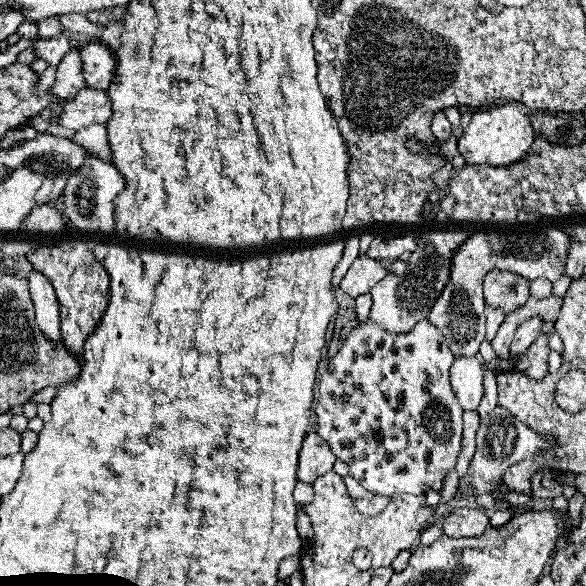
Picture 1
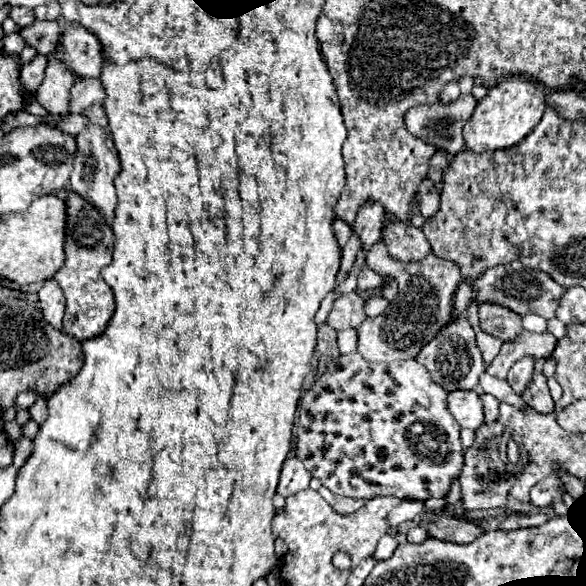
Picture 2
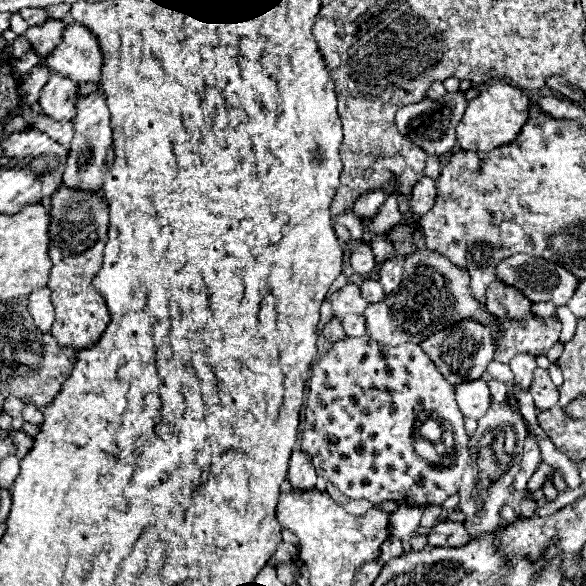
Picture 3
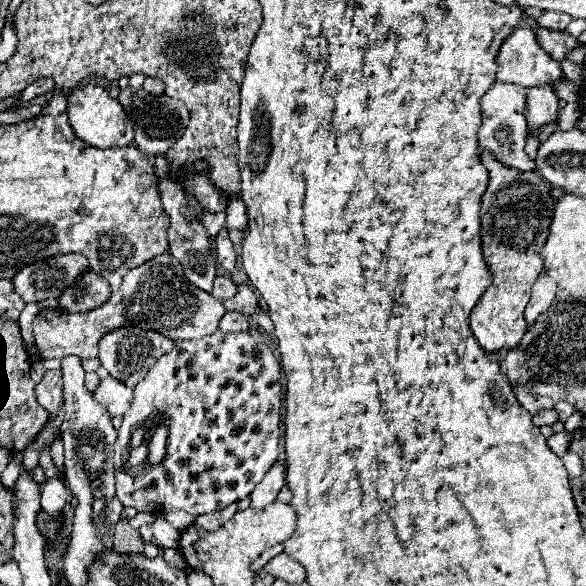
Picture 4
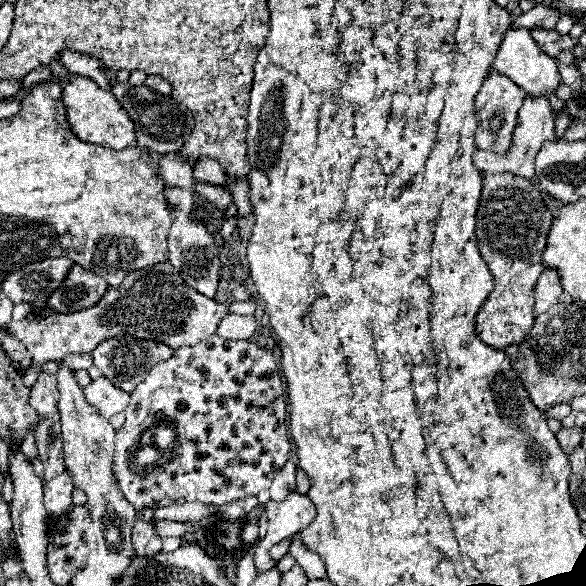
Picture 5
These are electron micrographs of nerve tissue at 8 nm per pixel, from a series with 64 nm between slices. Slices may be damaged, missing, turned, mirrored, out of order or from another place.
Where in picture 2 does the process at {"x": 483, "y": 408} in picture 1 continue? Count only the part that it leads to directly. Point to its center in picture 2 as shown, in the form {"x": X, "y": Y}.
{"x": 491, "y": 403}

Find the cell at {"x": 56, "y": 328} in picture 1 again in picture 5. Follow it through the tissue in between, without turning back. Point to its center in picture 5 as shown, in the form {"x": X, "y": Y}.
{"x": 547, "y": 293}

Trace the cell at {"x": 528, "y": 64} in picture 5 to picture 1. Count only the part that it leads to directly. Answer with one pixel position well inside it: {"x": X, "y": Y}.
{"x": 100, "y": 64}

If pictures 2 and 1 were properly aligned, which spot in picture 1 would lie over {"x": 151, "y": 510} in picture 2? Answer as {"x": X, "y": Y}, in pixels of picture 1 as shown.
{"x": 165, "y": 482}

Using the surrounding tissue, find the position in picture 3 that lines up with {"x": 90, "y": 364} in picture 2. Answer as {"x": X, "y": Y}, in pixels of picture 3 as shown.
{"x": 85, "y": 371}

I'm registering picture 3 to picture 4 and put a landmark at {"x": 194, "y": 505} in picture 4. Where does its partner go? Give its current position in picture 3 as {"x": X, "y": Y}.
{"x": 372, "y": 493}

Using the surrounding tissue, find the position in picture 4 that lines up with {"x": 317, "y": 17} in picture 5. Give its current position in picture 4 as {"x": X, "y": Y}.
{"x": 309, "y": 10}

